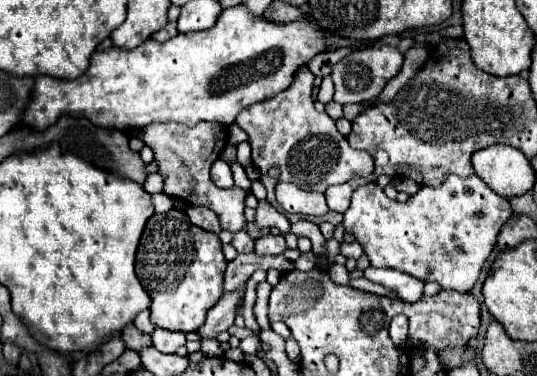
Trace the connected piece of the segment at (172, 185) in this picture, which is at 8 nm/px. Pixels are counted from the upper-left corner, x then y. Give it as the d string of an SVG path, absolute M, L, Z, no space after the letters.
M167 121L167 123L159 123L159 127L157 127L157 123L151 123L145 129L137 129L137 133L145 141L145 145L149 145L153 149L153 153L155 153L155 159L159 163L159 171L165 175L165 193L167 195L179 197L179 199L183 199L183 201L187 201L191 205L205 205L207 209L211 209L219 217L221 227L227 229L227 231L239 231L243 227L243 223L245 223L243 209L245 209L247 193L243 189L239 189L239 187L231 187L231 189L215 187L215 183L209 177L209 169L211 169L213 161L221 157L225 145L227 145L227 127L225 125L203 121L203 123L195 123L191 127L191 125Z

